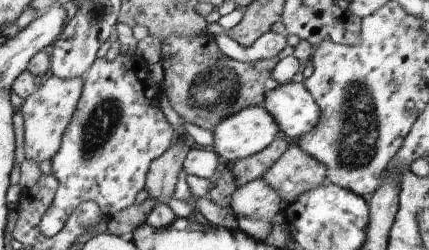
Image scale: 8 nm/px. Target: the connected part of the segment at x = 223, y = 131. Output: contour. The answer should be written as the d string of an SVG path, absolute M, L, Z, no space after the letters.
M263 105L246 106L242 110L236 111L236 114L226 116L216 126L216 130L213 132L212 150L220 157L222 163L242 160L264 150L276 138L278 132L280 132L280 127L276 119L272 118Z

